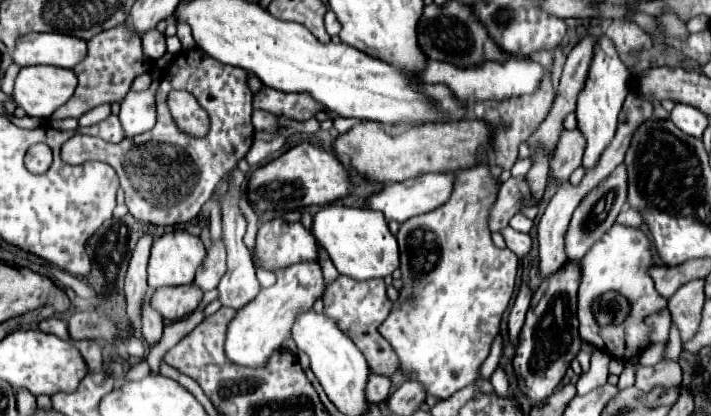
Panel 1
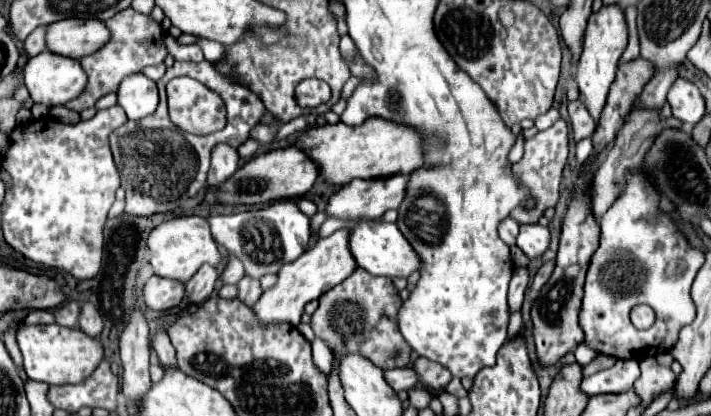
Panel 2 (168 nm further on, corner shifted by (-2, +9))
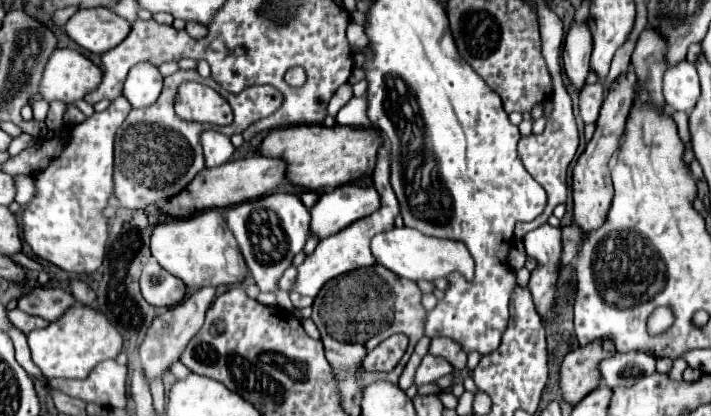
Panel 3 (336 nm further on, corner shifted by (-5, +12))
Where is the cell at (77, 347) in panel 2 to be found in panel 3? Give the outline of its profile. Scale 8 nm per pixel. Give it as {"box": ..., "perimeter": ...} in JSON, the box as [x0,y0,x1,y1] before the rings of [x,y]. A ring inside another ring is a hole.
{"box":[28,304,122,378],"perimeter":[[[74,304],[68,308],[62,318],[50,322],[50,326],[42,330],[32,330],[28,334],[28,346],[32,350],[32,360],[40,368],[40,372],[50,378],[86,378],[92,368],[108,358],[116,358],[122,352],[122,336],[102,316],[102,312],[94,308],[86,308],[86,304]]]}

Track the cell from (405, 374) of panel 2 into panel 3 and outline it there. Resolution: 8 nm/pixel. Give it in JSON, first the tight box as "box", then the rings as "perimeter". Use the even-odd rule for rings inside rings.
{"box":[414,354,454,386],"perimeter":[[[426,354],[422,358],[422,364],[416,372],[416,378],[414,378],[414,384],[422,386],[422,384],[428,384],[428,382],[436,382],[440,376],[444,374],[450,374],[454,368],[450,368],[450,364],[446,364],[446,360],[442,360],[440,356],[430,356]]]}

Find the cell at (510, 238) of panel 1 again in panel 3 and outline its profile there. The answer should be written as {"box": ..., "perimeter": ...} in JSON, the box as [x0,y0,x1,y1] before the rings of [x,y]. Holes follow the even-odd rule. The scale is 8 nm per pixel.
{"box":[524,224,562,322],"perimeter":[[[542,224],[540,228],[528,232],[524,236],[524,246],[526,246],[526,254],[532,256],[538,262],[538,268],[531,272],[528,282],[528,288],[534,296],[534,304],[536,310],[540,314],[542,320],[546,322],[554,322],[556,320],[556,312],[554,308],[554,300],[556,300],[556,284],[558,284],[560,266],[560,256],[562,254],[562,238],[560,238],[560,228],[554,228],[550,224]]]}

